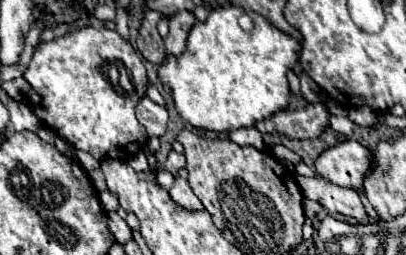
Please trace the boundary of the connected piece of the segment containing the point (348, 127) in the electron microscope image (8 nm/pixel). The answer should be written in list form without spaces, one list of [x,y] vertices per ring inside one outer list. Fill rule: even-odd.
[[[332,116],[330,118],[330,128],[344,134],[344,136],[350,136],[354,132],[354,122],[348,116]]]

